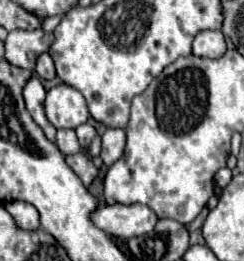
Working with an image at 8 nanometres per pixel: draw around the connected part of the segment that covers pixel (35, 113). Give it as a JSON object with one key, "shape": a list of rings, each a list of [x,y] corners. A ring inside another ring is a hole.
{"shape":[[[33,73],[33,77],[25,83],[23,87],[23,99],[25,99],[25,105],[27,105],[27,111],[31,113],[31,117],[35,119],[35,123],[39,127],[43,127],[45,135],[55,141],[55,127],[51,127],[51,123],[47,123],[47,117],[45,117],[45,111],[43,111],[43,99],[45,99],[45,89],[39,81],[39,77]]]}

